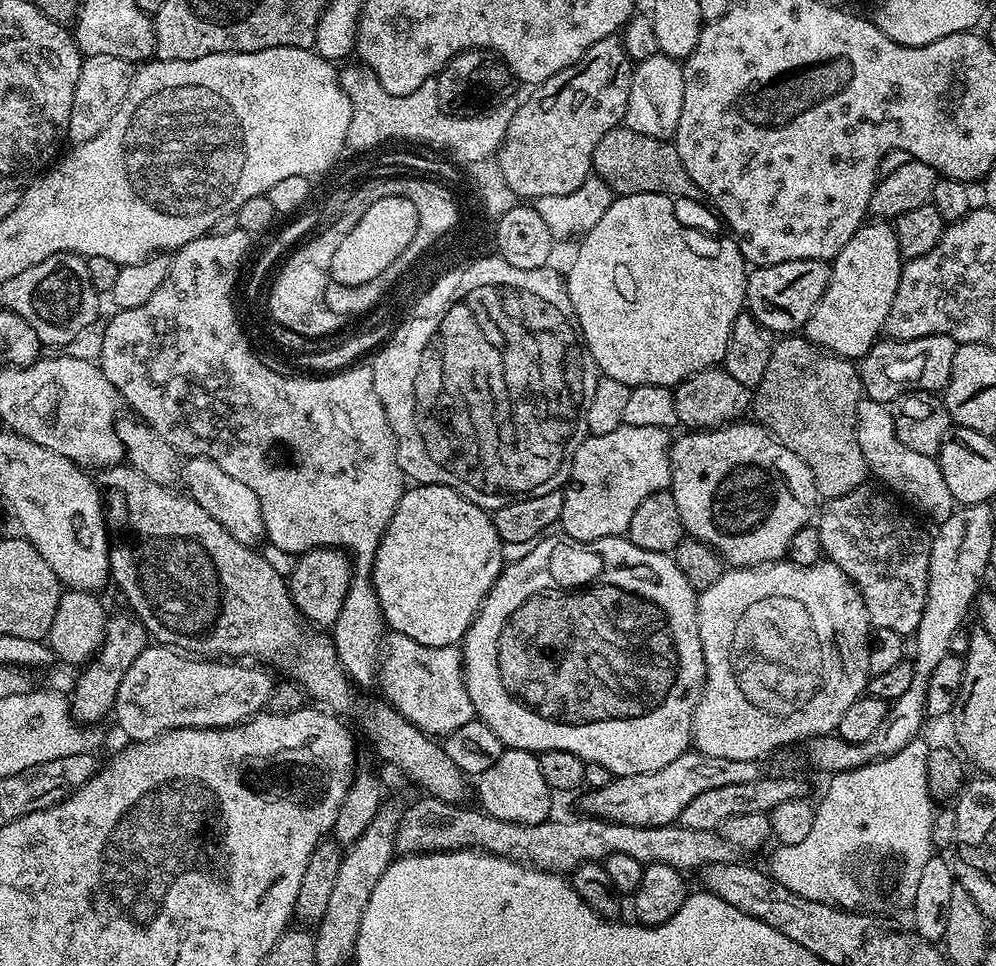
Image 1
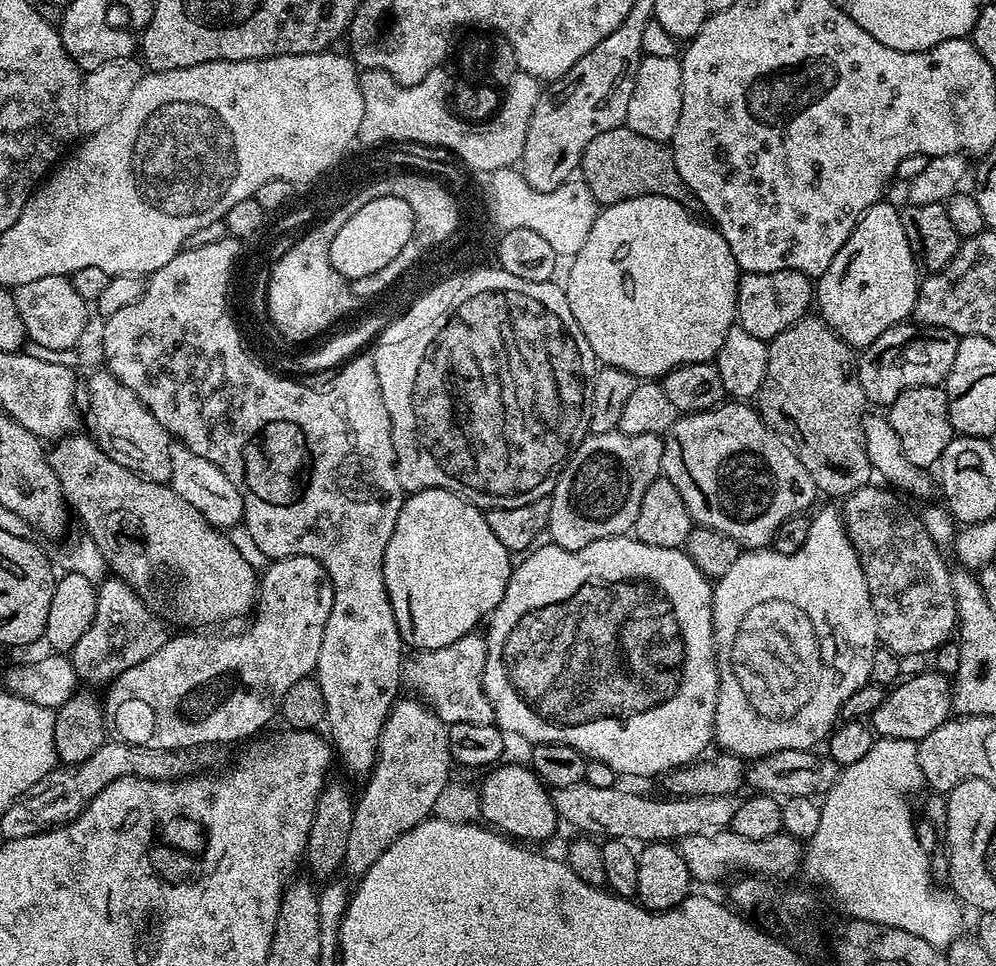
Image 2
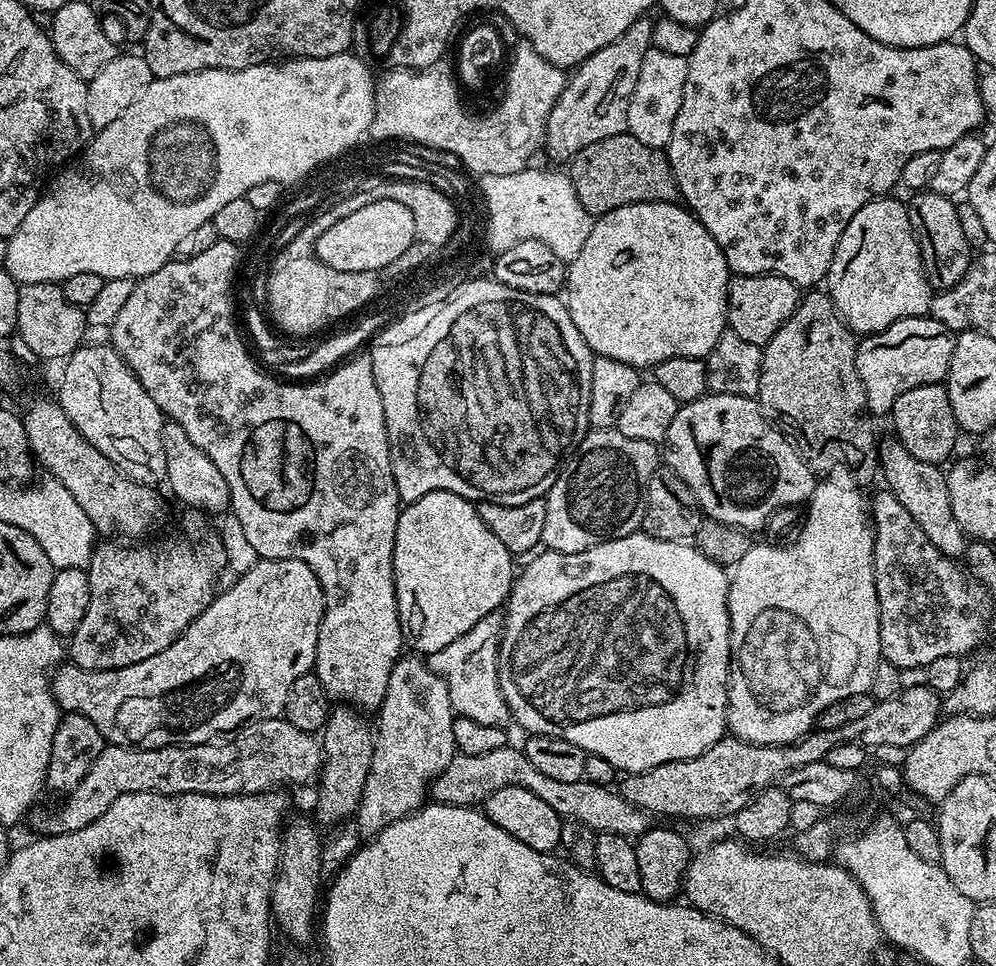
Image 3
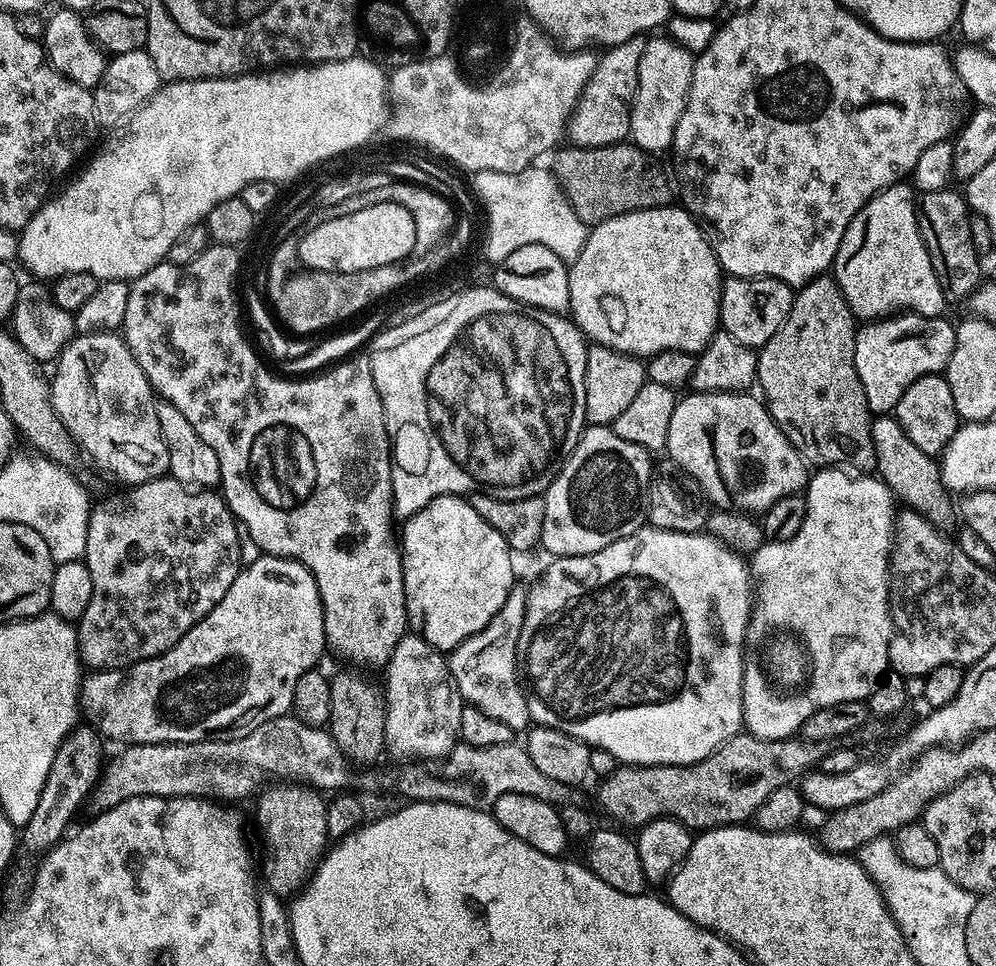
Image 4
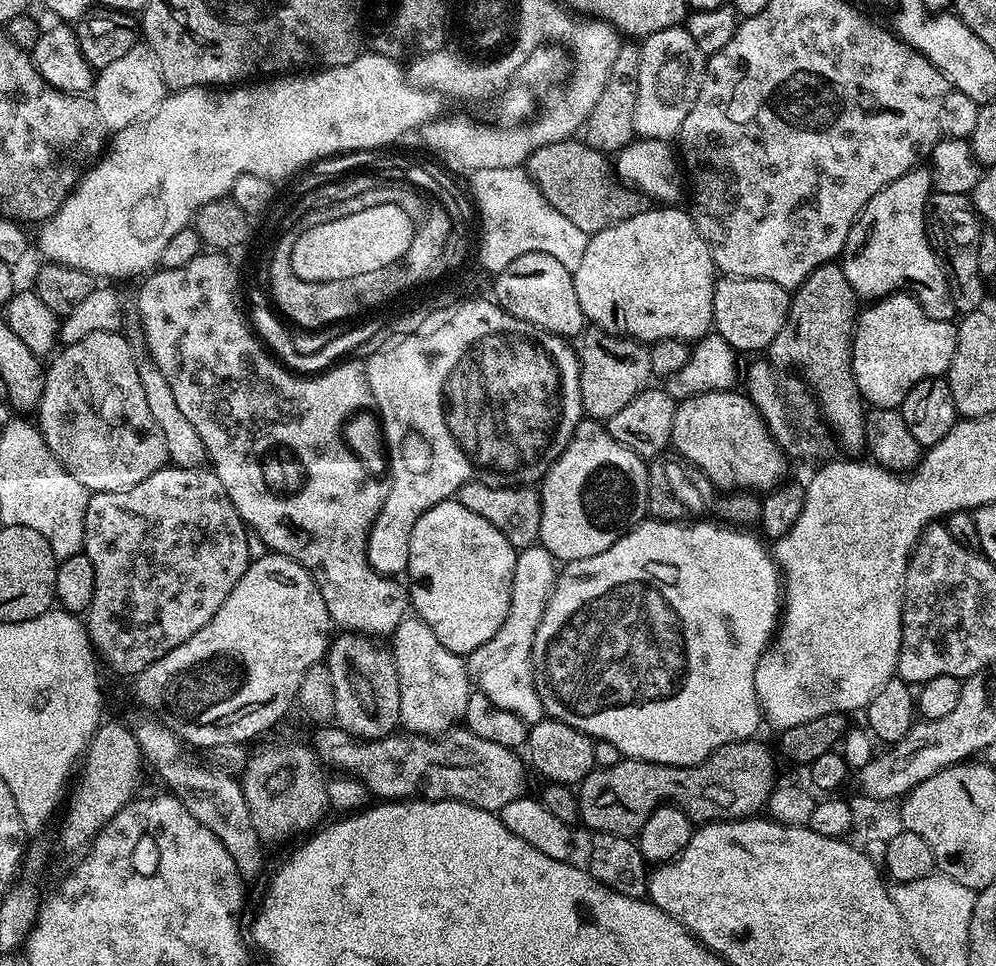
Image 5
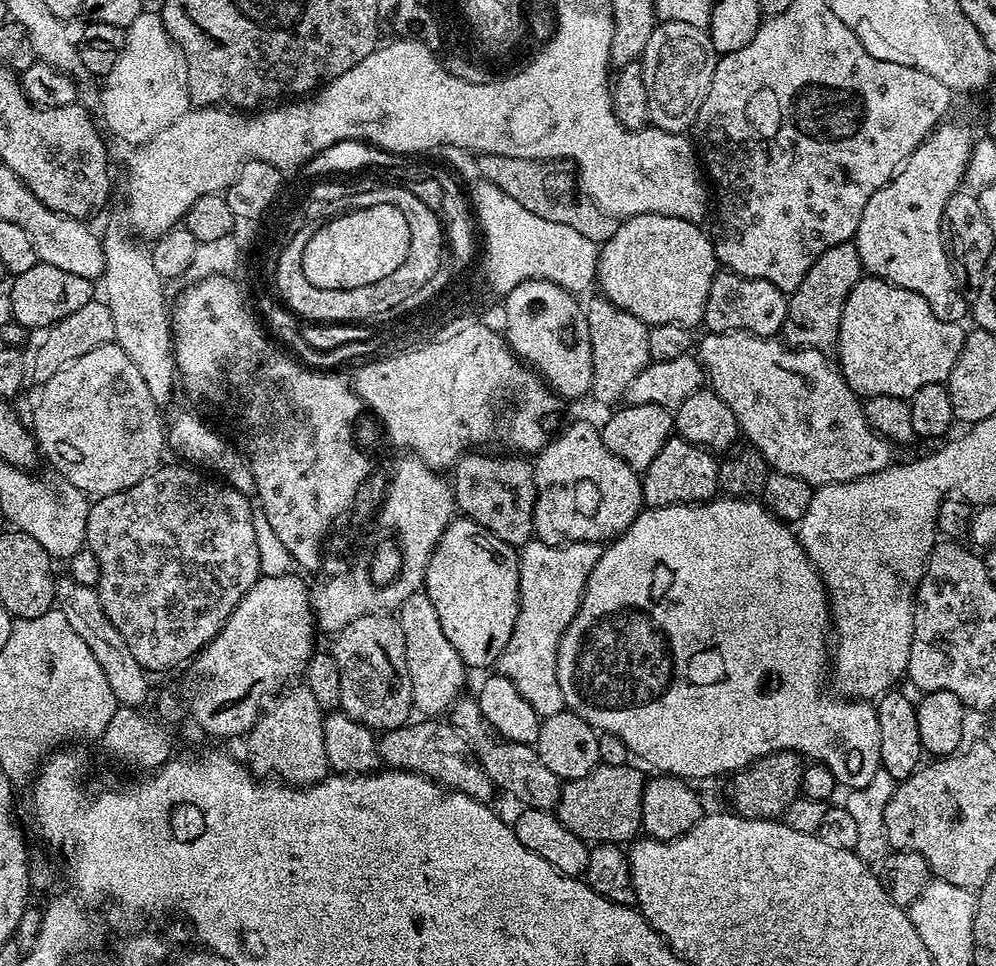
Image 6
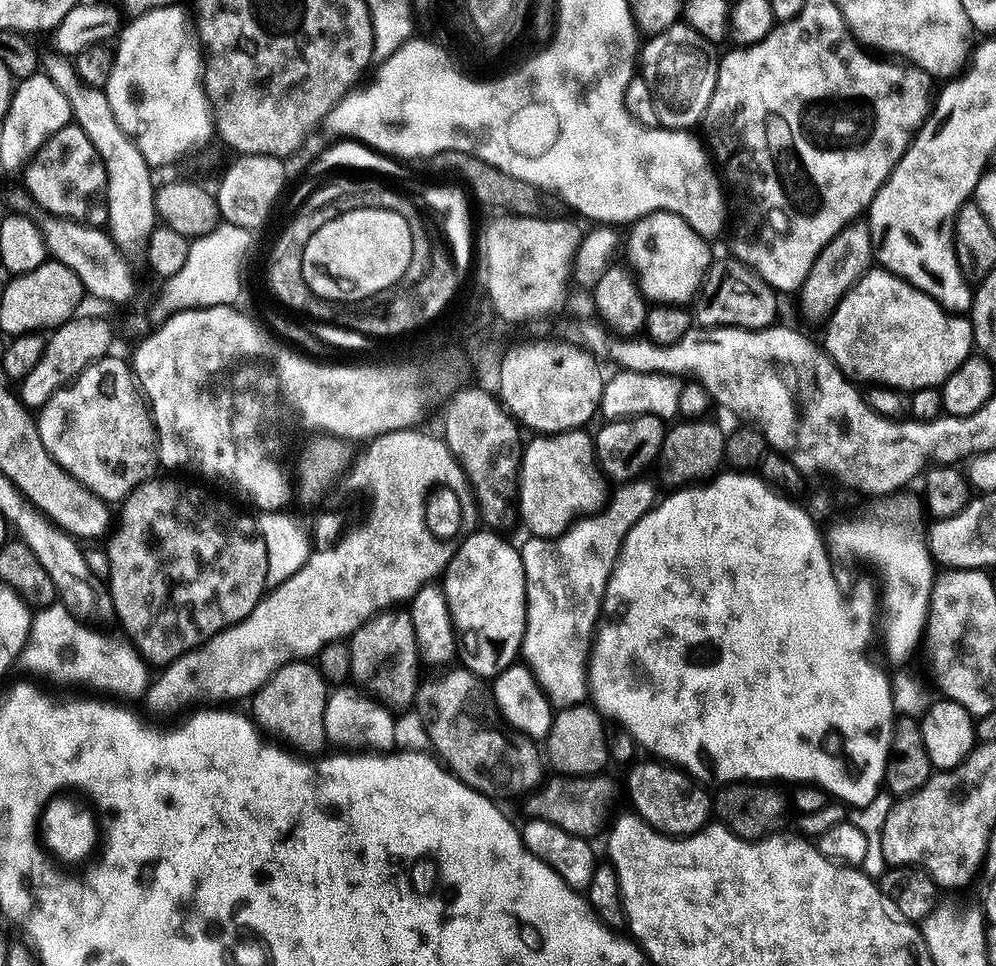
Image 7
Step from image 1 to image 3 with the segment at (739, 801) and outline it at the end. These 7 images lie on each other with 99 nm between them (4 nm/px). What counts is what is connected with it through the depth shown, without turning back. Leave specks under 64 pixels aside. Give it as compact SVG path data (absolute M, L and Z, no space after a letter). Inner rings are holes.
M505 746L498 750L490 750L490 754L474 754L461 756L457 754L446 766L438 779L432 782L430 796L437 804L454 804L457 806L480 806L494 794L494 790L502 790L506 786L522 786L532 794L538 794L550 810L554 810L561 818L577 820L590 826L597 834L622 834L629 838L639 838L642 833L653 827L654 820L645 808L637 808L619 791L591 784L589 780L578 782L557 782L537 770L534 762L526 758L519 747Z

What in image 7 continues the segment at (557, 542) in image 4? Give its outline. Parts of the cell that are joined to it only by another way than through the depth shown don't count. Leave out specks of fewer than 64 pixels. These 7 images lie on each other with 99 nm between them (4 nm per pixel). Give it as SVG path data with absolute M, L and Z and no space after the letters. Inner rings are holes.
M573 430L570 432L558 432L555 434L536 434L531 438L532 441L525 443L522 448L522 455L520 458L520 482L518 485L518 516L529 528L531 535L536 538L555 538L562 535L567 528L571 528L577 520L585 516L593 516L596 512L599 512L601 508L604 507L606 501L610 496L610 488L606 483L606 477L600 470L600 465L596 463L596 445L594 443L593 437L591 435L587 436L587 431L584 430Z

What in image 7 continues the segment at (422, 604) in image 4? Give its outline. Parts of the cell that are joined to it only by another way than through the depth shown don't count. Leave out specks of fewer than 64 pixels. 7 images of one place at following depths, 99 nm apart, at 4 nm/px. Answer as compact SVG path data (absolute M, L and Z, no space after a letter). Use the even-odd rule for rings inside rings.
M477 530L468 533L462 543L456 546L456 552L442 573L442 587L452 615L452 626L456 629L462 656L464 652L463 667L470 669L481 678L494 678L502 670L517 663L526 626L524 567L520 549L515 543L507 544L500 536L503 535L492 530Z

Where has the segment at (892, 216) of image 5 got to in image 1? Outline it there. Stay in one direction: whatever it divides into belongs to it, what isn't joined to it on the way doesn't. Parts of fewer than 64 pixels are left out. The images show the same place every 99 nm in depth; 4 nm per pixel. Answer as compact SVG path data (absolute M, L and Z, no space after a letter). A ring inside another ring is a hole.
M865 222L860 229L846 242L846 246L831 261L830 282L822 294L820 304L804 323L802 332L811 344L817 344L825 353L844 357L846 360L859 362L877 343L883 333L886 314L890 314L890 306L894 302L894 294L898 294L898 278L902 267L902 257L898 250L898 238L895 227L888 222Z

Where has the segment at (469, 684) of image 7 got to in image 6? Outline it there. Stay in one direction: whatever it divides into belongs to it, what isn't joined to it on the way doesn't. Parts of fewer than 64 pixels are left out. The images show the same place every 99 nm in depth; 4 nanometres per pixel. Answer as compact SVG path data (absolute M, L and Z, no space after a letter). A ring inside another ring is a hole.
M461 698L452 705L450 709L450 723L452 727L457 728L468 740L468 745L472 747L472 753L476 755L476 760L482 770L490 778L490 782L500 791L509 792L516 800L521 800L521 805L529 808L555 809L560 800L561 780L556 777L552 771L543 764L542 758L538 758L535 747L531 744L519 744L504 740L492 729L490 722L482 718L482 710L478 706L475 698Z

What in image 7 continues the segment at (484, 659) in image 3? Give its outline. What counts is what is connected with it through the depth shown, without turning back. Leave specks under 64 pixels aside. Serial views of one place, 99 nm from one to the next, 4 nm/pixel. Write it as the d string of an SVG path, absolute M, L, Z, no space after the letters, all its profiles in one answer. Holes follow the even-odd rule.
M637 478L619 485L620 488L611 493L610 499L605 503L604 507L596 512L593 516L585 516L576 521L571 528L567 528L562 535L555 538L528 538L525 544L519 545L520 557L522 558L522 566L524 567L524 604L526 605L526 626L524 627L524 637L520 643L520 656L523 663L528 665L529 671L532 672L537 683L540 684L540 689L548 696L548 701L552 703L553 709L559 710L562 708L569 708L575 704L585 703L588 696L588 653L594 639L594 633L598 627L598 621L602 616L602 609L604 607L604 591L608 585L610 574L616 565L618 554L624 545L626 534L630 534L630 530L636 523L644 517L647 512L657 503L658 495L656 496L657 485L651 484L648 478Z

